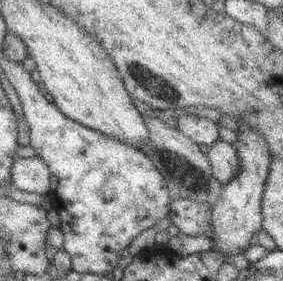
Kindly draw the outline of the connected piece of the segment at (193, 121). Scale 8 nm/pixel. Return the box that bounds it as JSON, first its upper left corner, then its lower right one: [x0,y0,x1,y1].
[171,112,221,146]

